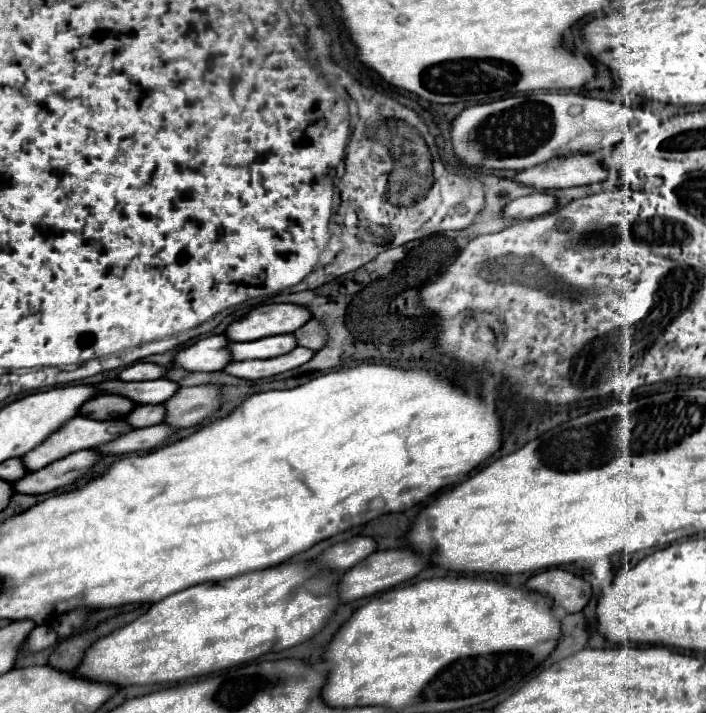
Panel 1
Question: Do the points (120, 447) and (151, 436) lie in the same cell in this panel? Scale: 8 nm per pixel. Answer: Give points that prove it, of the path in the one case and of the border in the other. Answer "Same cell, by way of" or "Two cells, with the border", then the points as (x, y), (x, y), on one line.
Same cell, by way of (135, 439)

